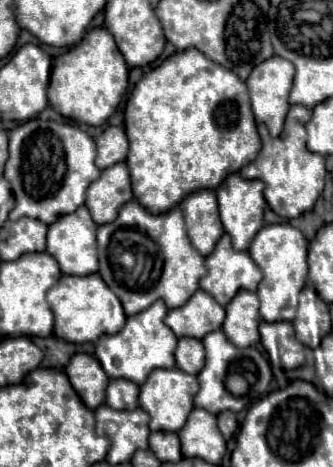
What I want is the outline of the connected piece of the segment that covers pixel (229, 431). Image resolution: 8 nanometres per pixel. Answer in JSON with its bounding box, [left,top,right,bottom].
[217,412,238,440]

